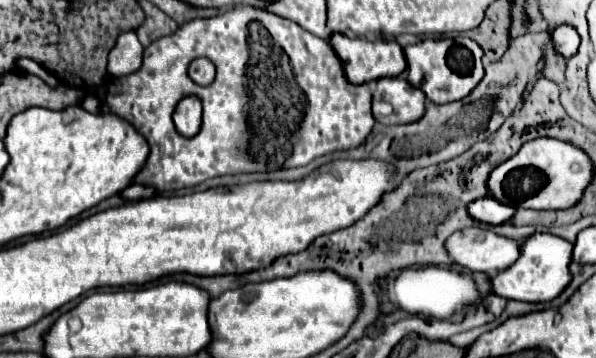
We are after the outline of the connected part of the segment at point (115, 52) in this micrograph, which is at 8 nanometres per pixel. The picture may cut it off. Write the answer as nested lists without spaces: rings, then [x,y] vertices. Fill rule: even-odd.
[[[136,32],[120,34],[108,56],[108,74],[124,76],[136,72],[142,66],[142,50]]]

